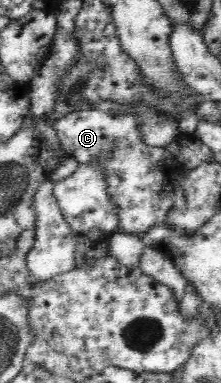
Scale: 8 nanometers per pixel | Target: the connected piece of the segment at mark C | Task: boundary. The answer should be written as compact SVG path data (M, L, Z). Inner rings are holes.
M91 108L89 110L75 111L62 115L53 125L57 132L57 138L61 148L65 150L67 157L75 158L80 164L91 163L97 160L103 164L103 170L107 174L107 190L116 205L119 205L119 225L117 231L139 236L155 224L165 222L168 212L174 205L175 189L182 179L183 166L173 154L163 147L151 147L143 142L143 136L139 132L138 119L135 111L115 114Z

